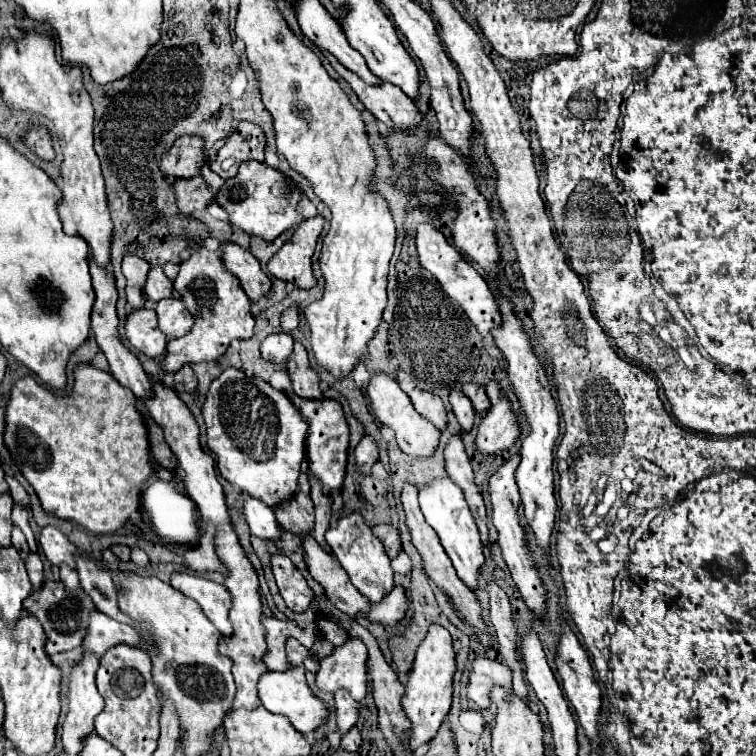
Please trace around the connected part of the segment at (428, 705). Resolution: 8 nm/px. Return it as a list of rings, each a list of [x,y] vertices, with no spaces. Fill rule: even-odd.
[[[430,625],[426,639],[418,647],[414,667],[412,667],[412,677],[406,683],[406,695],[404,695],[404,711],[412,721],[412,737],[410,737],[412,751],[424,745],[426,741],[434,739],[438,727],[448,715],[452,705],[454,673],[456,673],[456,653],[452,649],[450,633],[442,625]]]

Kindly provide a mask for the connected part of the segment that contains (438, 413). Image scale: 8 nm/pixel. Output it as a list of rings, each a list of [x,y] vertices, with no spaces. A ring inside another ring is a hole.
[[[416,387],[416,389],[410,393],[410,399],[412,399],[416,411],[422,413],[422,417],[426,417],[428,421],[432,421],[438,429],[446,429],[448,417],[446,417],[444,403],[442,403],[442,399],[440,399],[438,395]]]

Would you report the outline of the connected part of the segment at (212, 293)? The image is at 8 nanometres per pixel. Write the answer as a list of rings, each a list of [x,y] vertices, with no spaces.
[[[196,245],[192,255],[180,263],[180,271],[174,279],[174,289],[182,295],[186,309],[194,315],[194,329],[180,337],[170,339],[162,367],[166,373],[176,373],[186,363],[216,361],[222,357],[232,339],[250,339],[254,335],[254,317],[250,313],[250,301],[240,281],[224,267],[220,251],[208,251]]]

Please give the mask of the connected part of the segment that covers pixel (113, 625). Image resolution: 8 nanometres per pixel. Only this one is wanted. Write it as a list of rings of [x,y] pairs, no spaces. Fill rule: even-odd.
[[[92,613],[90,631],[82,643],[82,649],[102,655],[110,647],[116,647],[122,643],[130,645],[130,647],[138,647],[142,643],[140,639],[142,637],[134,627],[130,627],[126,623],[118,623],[110,617],[106,617],[104,613]]]

